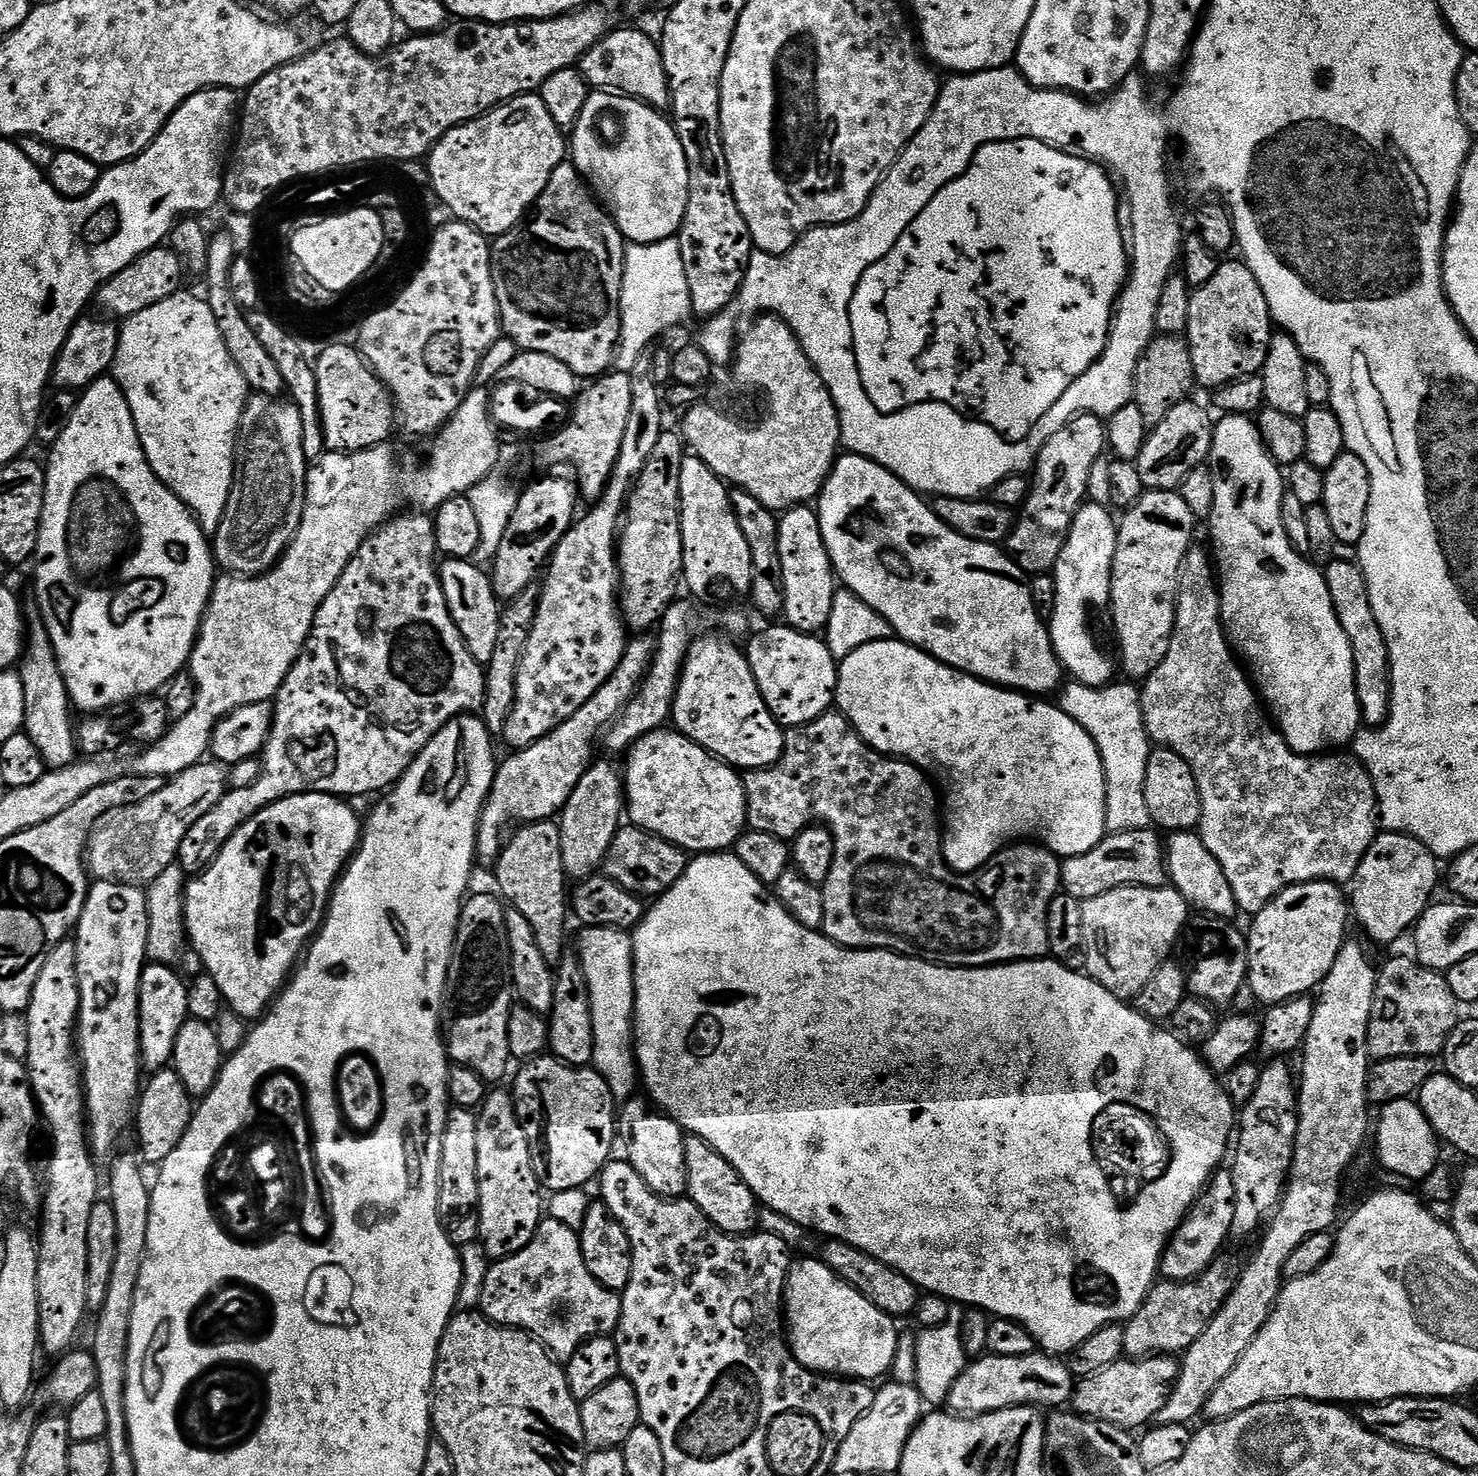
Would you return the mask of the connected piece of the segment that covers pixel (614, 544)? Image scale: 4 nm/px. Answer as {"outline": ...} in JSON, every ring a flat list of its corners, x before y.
{"outline":[[651,355,641,356,632,367,630,398,630,418,622,438,622,450,606,490,589,507,592,509,573,523,546,565,534,630,530,630,530,638,518,666,514,710,510,712,502,733,509,749,519,750,538,742,538,738,546,738,550,730,582,710,582,706,586,706,586,702,590,702,590,698,594,698,596,691,608,681,610,674,614,674,618,662,622,662,624,651,628,649,630,636,618,599,618,533,622,528,628,497,632,494,632,485,643,474,650,454,654,454,654,446,658,446,658,438,666,430,666,404,662,399,661,385,654,380]]}

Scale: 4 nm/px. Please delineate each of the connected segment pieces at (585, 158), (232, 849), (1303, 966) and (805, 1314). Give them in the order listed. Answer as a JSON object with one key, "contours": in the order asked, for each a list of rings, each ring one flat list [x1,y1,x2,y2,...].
{"contours":[[[593,91,571,133,570,160,594,189,625,241,653,244,679,233,690,194,690,170,667,115,631,96]],[[303,792,297,796,282,798,266,806,258,814,254,814,254,818,250,818,250,822,243,824,232,835,230,842,222,846,222,850,212,859,211,864,203,872,193,875,187,881,184,889,184,931,190,941,191,951,193,948,200,955,200,960,204,963,203,971,212,976,214,982,218,982,218,990,222,994,225,1005,245,1022,252,1022,263,1017,271,1009,273,1000,284,991,298,961,303,957,312,937,319,932,324,922,328,901,332,898,332,890,341,872,347,868,348,861,360,847,362,820,361,817,356,817,355,810,348,804,351,803,345,802,339,796,329,796,326,792]],[[1331,880,1295,884,1282,890,1251,920,1252,929,1246,932,1246,983,1261,1005,1277,1004,1295,996,1309,995,1319,989,1324,976,1330,974,1330,966,1334,966,1334,958,1338,958,1338,950,1342,950,1349,935,1350,900,1345,889]],[[800,1258,800,1261,793,1263,788,1270,788,1280,784,1283,784,1302,783,1310,786,1317,786,1339,795,1354,797,1362,802,1366,806,1366,812,1372,819,1372,829,1376,838,1376,841,1378,851,1378,853,1380,862,1380,865,1382,876,1382,879,1376,887,1377,892,1371,892,1363,894,1362,894,1354,896,1348,900,1345,900,1336,896,1332,897,1321,891,1316,887,1316,882,1310,878,1310,878,1306,874,1306,866,1298,862,1298,862,1294,858,1294,858,1290,854,1290,846,1282,839,1280,832,1271,830,1271,823,1262,823,1259,804,1260,808,1258]]]}

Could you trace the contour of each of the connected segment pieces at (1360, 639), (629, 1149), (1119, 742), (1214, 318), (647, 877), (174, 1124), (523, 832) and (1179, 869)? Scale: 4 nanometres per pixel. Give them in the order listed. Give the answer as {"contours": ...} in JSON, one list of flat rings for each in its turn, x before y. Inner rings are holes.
{"contours":[[[1333,559,1323,569,1323,573,1326,590,1330,590,1334,614,1338,614,1338,622,1342,630,1346,630,1346,638,1354,654,1354,686,1358,694,1361,721,1372,730,1383,728,1392,705,1392,667,1382,626,1378,626,1378,618,1374,618,1374,606,1370,606,1368,580,1359,563,1350,561]],[[640,1099,623,1101,618,1112,618,1140,621,1145,624,1143,623,1159,638,1170,638,1178,642,1178,642,1182,646,1182,654,1194,664,1200,681,1199,688,1190,684,1145,686,1133,647,1099]],[[1068,682,1059,689,1058,707,1082,730,1090,734,1090,738,1098,746,1098,754,1104,763,1104,777,1106,778,1106,829,1108,832,1125,832,1126,830,1142,830,1152,828,1150,810,1146,810,1146,766,1153,750,1148,739,1148,731,1144,725,1144,711,1140,701,1141,689,1132,682,1113,682,1103,688,1086,686,1075,682]],[[1239,259,1231,260,1221,263,1214,278,1210,278,1206,286,1195,289,1190,298,1190,318,1186,339,1190,358,1194,362,1196,382,1201,389,1204,387,1215,390,1226,384,1233,384,1236,380,1245,380,1248,376,1263,373,1264,363,1272,345,1274,321,1268,309,1266,294,1262,294,1262,286,1258,286,1258,278,1254,278,1247,264]],[[622,826,612,839,610,850,602,865,603,875,609,876,618,886,635,892,641,898,655,898,665,892,686,870,690,856,684,849,645,828]],[[171,1067,151,1073,140,1089,134,1113,134,1133,140,1139,139,1159,145,1165,163,1164,166,1158,170,1158,170,1154,174,1154,178,1142,182,1142,193,1115,194,1097,188,1093,186,1086,182,1086,182,1078,178,1078]],[[551,819,519,825,507,837,494,871,496,884,500,887,499,895,510,905,511,911,522,914,522,918,530,922,538,950,542,950,542,958,546,958,550,965,559,965,566,955,564,927,570,921,570,880,562,862,559,823]],[[1195,831,1174,832,1166,840,1166,863,1171,887,1177,888,1189,906,1200,912,1209,912,1212,918,1232,918,1238,909,1234,890,1230,890,1230,882,1226,882,1226,874,1222,866,1218,866,1218,858,1206,850,1204,840]]]}

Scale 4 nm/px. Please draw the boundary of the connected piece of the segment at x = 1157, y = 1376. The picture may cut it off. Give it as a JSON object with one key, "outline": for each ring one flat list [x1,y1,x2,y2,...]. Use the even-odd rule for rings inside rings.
{"outline":[[1172,1354,1115,1360,1110,1366,1089,1371,1088,1377,1073,1387,1071,1411,1119,1428,1143,1429,1151,1425,1162,1406,1166,1406,1179,1373,1180,1360]]}

